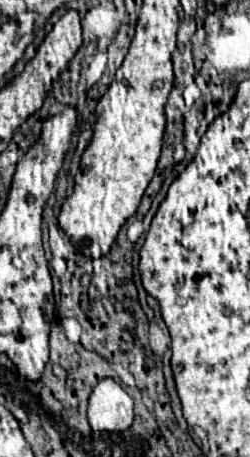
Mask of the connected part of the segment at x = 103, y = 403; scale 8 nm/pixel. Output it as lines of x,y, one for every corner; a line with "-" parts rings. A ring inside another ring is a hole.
105,378
92,390
87,417
94,431
126,431
134,421
132,397
112,378

